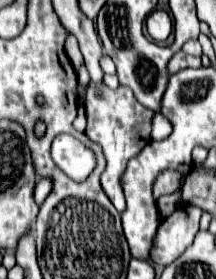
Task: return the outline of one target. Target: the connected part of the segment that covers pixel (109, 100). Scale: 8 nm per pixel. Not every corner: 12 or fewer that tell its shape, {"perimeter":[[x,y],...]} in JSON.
{"perimeter":[[130,88],[86,94],[86,134],[102,144],[102,188],[122,212],[120,178],[150,142],[154,112]]}

